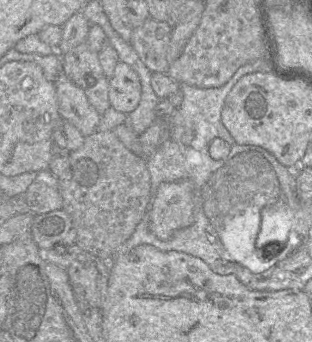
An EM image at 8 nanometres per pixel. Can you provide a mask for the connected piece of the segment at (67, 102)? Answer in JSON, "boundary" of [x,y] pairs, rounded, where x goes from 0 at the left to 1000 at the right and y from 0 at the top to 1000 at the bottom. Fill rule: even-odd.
{"boundary":[[[202,211],[176,237],[186,327],[199,351],[237,365],[269,401],[311,383],[324,336],[285,301],[269,260],[234,243]]]}

